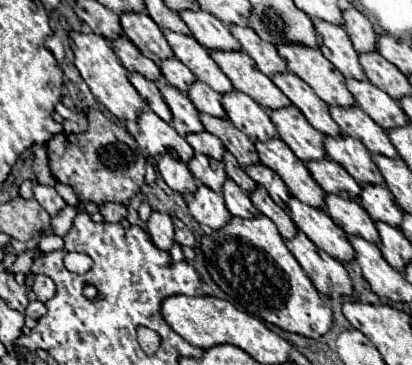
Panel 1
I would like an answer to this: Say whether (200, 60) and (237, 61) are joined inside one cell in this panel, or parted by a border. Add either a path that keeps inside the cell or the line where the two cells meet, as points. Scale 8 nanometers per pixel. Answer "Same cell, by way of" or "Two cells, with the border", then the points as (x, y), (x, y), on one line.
Two cells, with the border (210, 51), (211, 58), (217, 63), (223, 74), (231, 80), (234, 89)

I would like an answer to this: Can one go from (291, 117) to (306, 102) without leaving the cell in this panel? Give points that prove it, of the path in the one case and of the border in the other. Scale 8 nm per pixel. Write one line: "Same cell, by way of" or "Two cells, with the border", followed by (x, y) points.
Two cells, with the border (292, 105), (299, 108), (304, 117), (309, 121), (309, 124), (326, 137)

